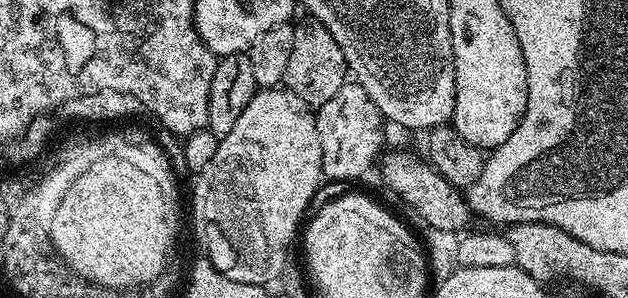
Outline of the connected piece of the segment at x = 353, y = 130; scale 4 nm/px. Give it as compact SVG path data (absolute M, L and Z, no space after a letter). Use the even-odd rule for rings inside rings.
M360 84L342 85L340 91L336 91L332 99L328 99L328 103L317 106L316 124L323 155L323 178L354 181L357 177L364 176L373 165L375 168L376 162L383 156L382 144L386 141L387 126L382 112L376 107L376 103L372 103L368 91L364 91Z

